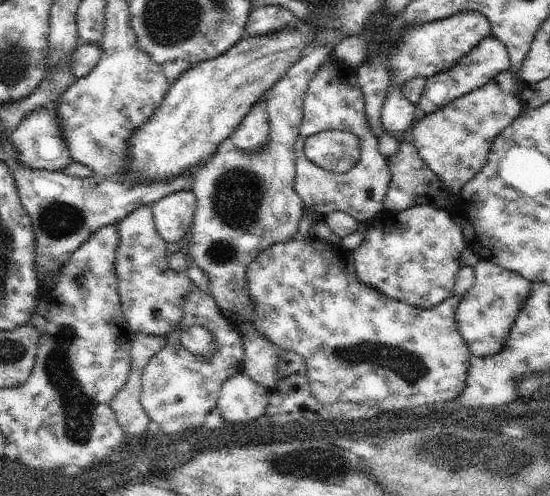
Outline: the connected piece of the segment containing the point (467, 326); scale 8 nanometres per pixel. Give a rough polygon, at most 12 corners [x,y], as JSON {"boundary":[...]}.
{"boundary":[[479,260],[455,308],[472,355],[499,353],[531,282]]}

